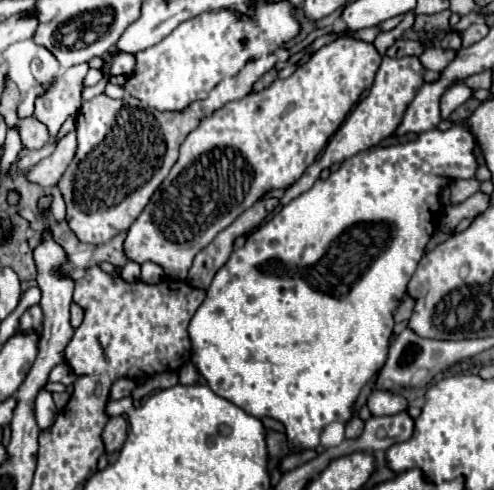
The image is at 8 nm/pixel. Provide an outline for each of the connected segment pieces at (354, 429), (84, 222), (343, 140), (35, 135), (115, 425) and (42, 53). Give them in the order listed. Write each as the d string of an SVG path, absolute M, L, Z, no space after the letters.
M354 416L354 418L346 424L346 438L358 438L358 436L362 434L362 430L364 430L364 422L362 422L358 416Z
M268 54L266 58L246 62L246 66L240 70L238 76L218 82L218 86L210 90L208 98L204 98L202 102L192 102L190 106L186 106L186 110L182 110L182 114L166 114L166 112L154 110L144 102L138 102L138 98L130 98L130 96L124 96L124 100L114 100L106 94L98 94L86 100L76 116L76 134L78 134L76 156L72 158L70 166L66 168L66 172L58 182L58 188L66 202L66 222L70 230L76 234L76 238L86 244L102 246L110 242L114 236L118 236L120 232L126 232L132 226L134 218L138 218L138 214L144 210L144 206L148 204L150 196L160 186L160 182L168 176L174 162L178 160L178 148L184 142L184 138L198 126L198 122L204 116L212 114L216 108L220 108L226 102L240 100L246 94L250 94L252 84L270 68L274 68L276 60L278 60L276 54Z
M384 56L382 66L380 66L380 70L376 74L376 80L374 80L368 96L358 102L354 112L346 118L346 122L340 126L340 130L332 136L332 140L328 142L322 158L316 160L312 166L308 166L298 182L294 182L290 188L286 188L284 196L280 198L280 206L286 206L290 200L298 198L302 192L312 188L312 184L316 182L316 178L320 176L320 172L324 168L330 168L336 162L344 162L346 158L350 158L350 156L354 156L354 154L358 154L362 150L368 150L370 146L376 146L380 140L394 134L396 126L402 120L402 114L404 114L408 102L414 98L416 90L424 82L422 72L424 72L424 68L422 68L422 64L420 64L420 60L416 56L404 56L404 58L388 58L388 56Z
M4 112L4 120L8 124L8 128L16 128L20 132L22 144L26 148L42 148L48 142L48 130L42 122L38 122L34 116L30 118L18 118L18 114L12 112Z
M114 416L108 420L106 428L104 428L104 446L106 446L106 452L118 452L124 442L126 442L126 434L128 434L128 424L122 416Z
M40 48L38 54L34 56L32 60L32 74L38 82L50 82L60 70L60 64L58 60L46 50L46 48Z

